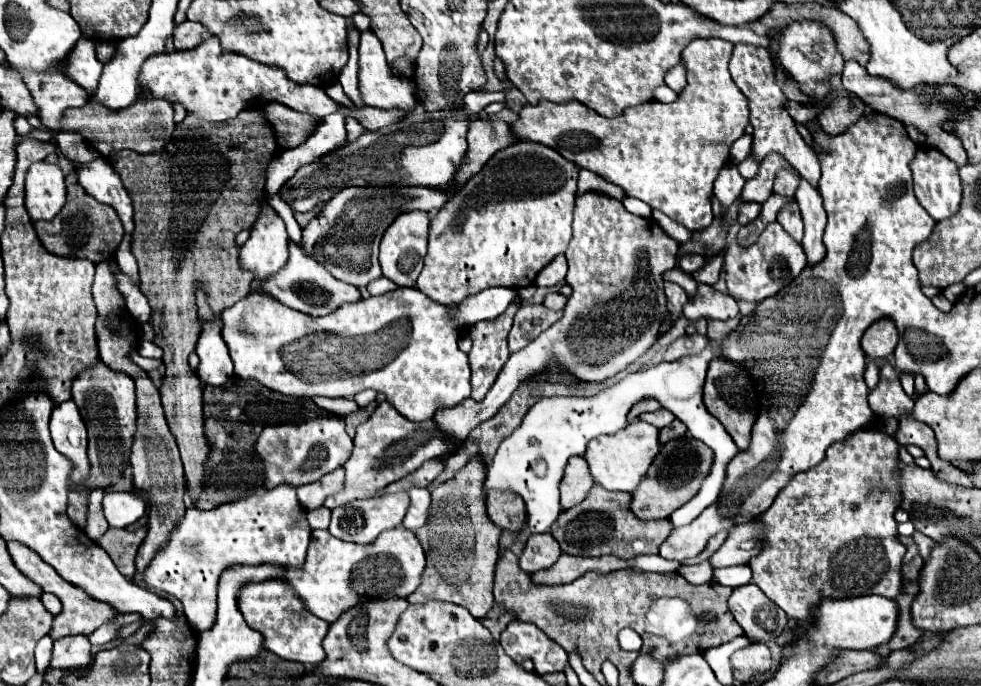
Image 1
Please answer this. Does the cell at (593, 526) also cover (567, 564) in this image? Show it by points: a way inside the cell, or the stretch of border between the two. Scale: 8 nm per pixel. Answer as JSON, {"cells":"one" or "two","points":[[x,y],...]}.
{"cells":"two","points":[[562,554],[582,557],[601,557],[604,555],[615,555],[616,557],[621,557],[622,559],[634,558]]}

